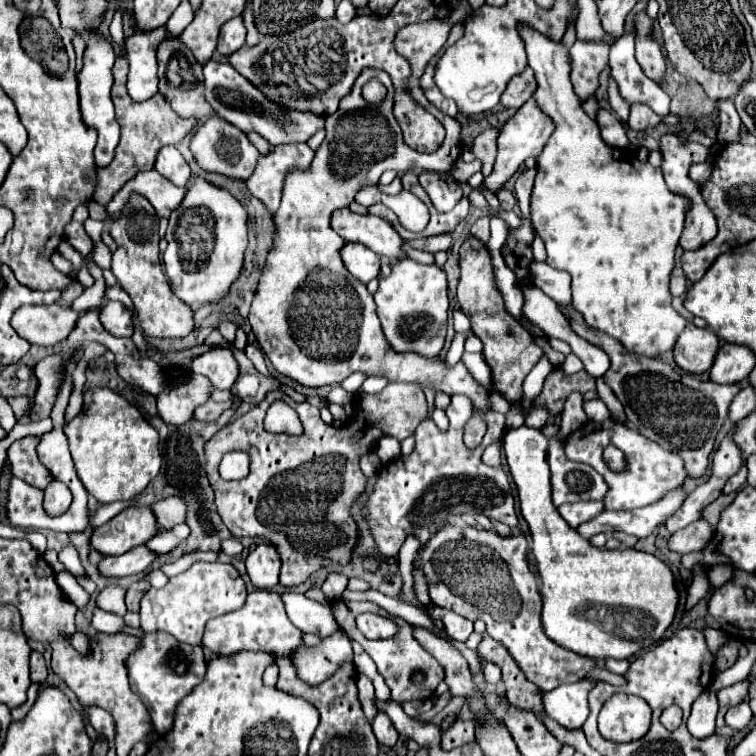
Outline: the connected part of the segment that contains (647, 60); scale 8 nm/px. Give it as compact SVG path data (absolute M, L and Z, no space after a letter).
M639 12L635 16L635 26L637 26L637 62L643 68L645 76L651 78L653 82L661 84L665 82L665 70L667 70L667 58L661 50L661 44L657 42L653 34L653 24L655 20L647 16L647 12Z

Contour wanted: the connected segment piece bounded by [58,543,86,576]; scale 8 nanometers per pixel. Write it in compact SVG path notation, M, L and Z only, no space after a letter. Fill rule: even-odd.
M71 543L58 553L58 558L66 569L74 576L86 575L80 562L78 552Z

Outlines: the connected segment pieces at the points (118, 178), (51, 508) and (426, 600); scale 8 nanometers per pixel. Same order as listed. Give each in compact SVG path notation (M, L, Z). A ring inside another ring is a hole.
M125 58L115 60L113 78L115 78L113 104L115 104L115 118L121 126L121 142L115 150L113 162L109 166L97 168L97 190L93 192L93 200L99 204L107 204L113 198L113 194L117 194L117 190L121 190L121 186L129 182L129 178L133 178L133 174L141 170L151 170L159 148L167 144L177 144L197 126L197 118L181 118L173 114L171 106L165 102L165 96L161 94L155 94L153 98L145 102L133 102L125 88L125 82L127 82L127 60Z
M53 480L47 488L45 488L45 500L43 500L43 508L47 512L47 516L61 516L69 510L71 506L71 492L69 488L59 482Z
M413 570L413 576L415 576L415 592L417 592L421 604L423 604L423 606L431 604L431 598L429 598L429 594L427 594L427 582L425 582L425 576L423 576L419 570Z

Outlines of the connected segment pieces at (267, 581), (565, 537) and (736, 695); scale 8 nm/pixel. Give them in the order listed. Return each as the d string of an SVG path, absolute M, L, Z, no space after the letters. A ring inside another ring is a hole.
M259 544L255 552L251 552L245 560L247 574L255 588L273 588L279 584L279 570L281 570L281 558L273 544Z
M519 426L505 434L503 450L507 456L507 464L511 468L513 480L519 490L521 514L531 530L531 552L537 562L537 572L541 580L541 596L543 596L543 612L541 624L553 642L559 646L597 660L625 660L635 656L639 650L653 646L661 640L665 630L671 626L679 602L679 592L673 584L673 574L665 562L659 558L639 552L633 548L627 550L603 550L589 544L589 540L581 538L575 528L567 526L557 508L551 502L551 484L549 484L549 464L547 464L547 438L541 430Z
M743 680L739 684L733 684L733 686L727 686L727 688L721 688L717 692L717 700L719 700L719 714L717 714L717 726L725 726L725 712L735 706L735 704L741 704L745 698L747 698L747 692L749 690L749 680Z

